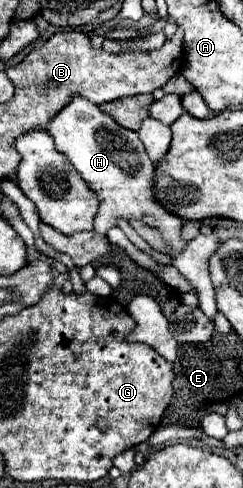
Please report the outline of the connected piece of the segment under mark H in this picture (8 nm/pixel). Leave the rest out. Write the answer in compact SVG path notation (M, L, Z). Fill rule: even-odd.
M75 97L75 101L71 101L65 109L61 109L51 119L51 125L47 127L47 131L53 135L57 151L67 157L67 161L85 179L87 187L95 193L95 197L99 201L99 211L95 215L95 231L99 235L105 235L113 225L117 225L119 219L127 219L127 221L129 219L141 219L147 225L151 225L153 229L159 229L159 233L163 233L163 237L167 239L167 243L173 245L175 255L183 251L185 241L181 239L181 219L177 215L169 213L155 199L155 193L151 189L155 185L155 163L147 157L145 147L143 147L143 143L141 143L141 139L139 139L139 135L135 131L123 129L121 125L117 125L115 121L111 121L111 117L107 117L105 113L101 113L97 105L91 105L89 101L83 101L81 97Z

